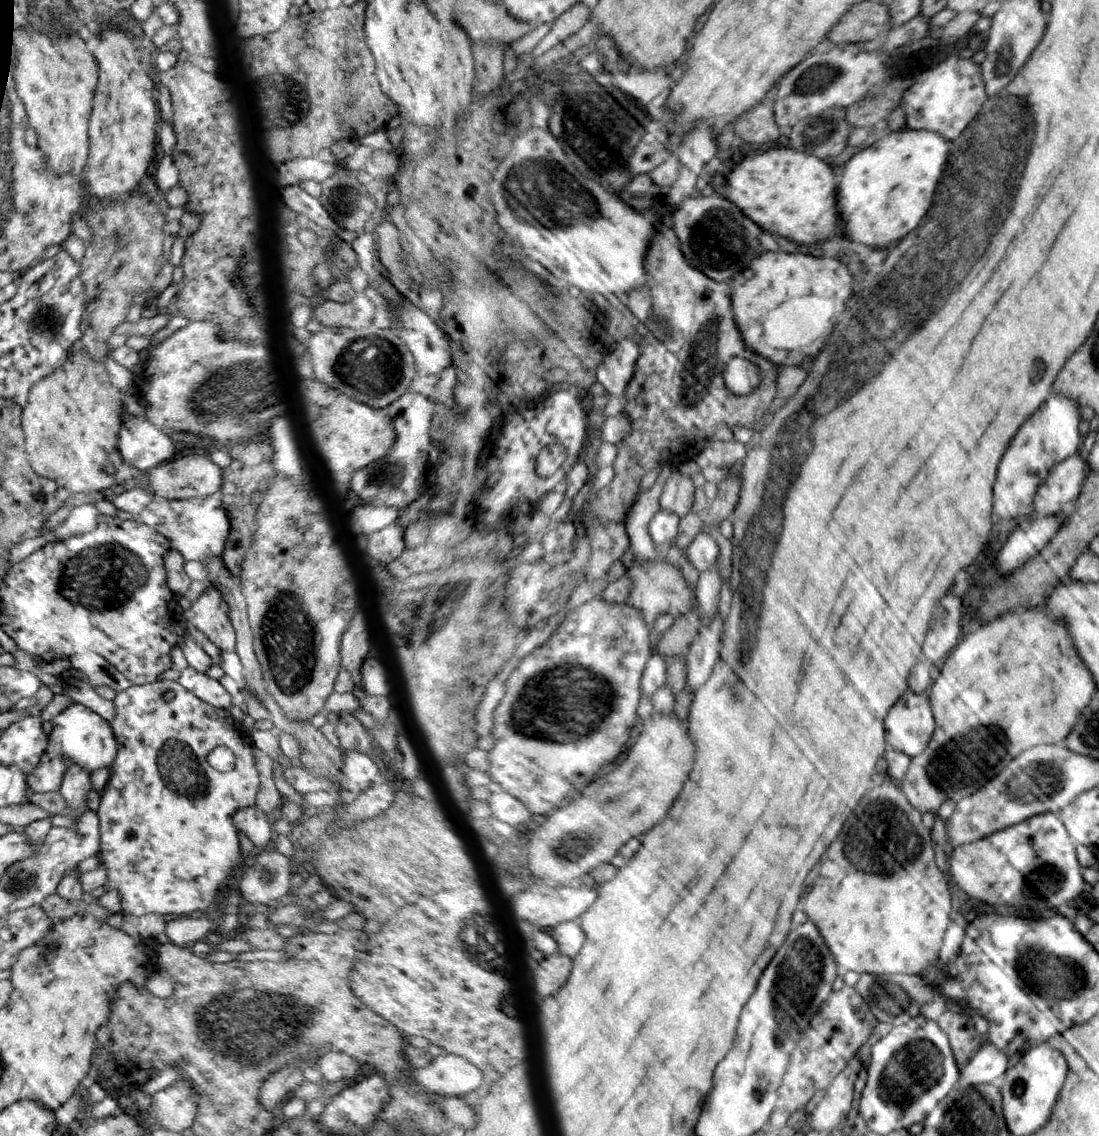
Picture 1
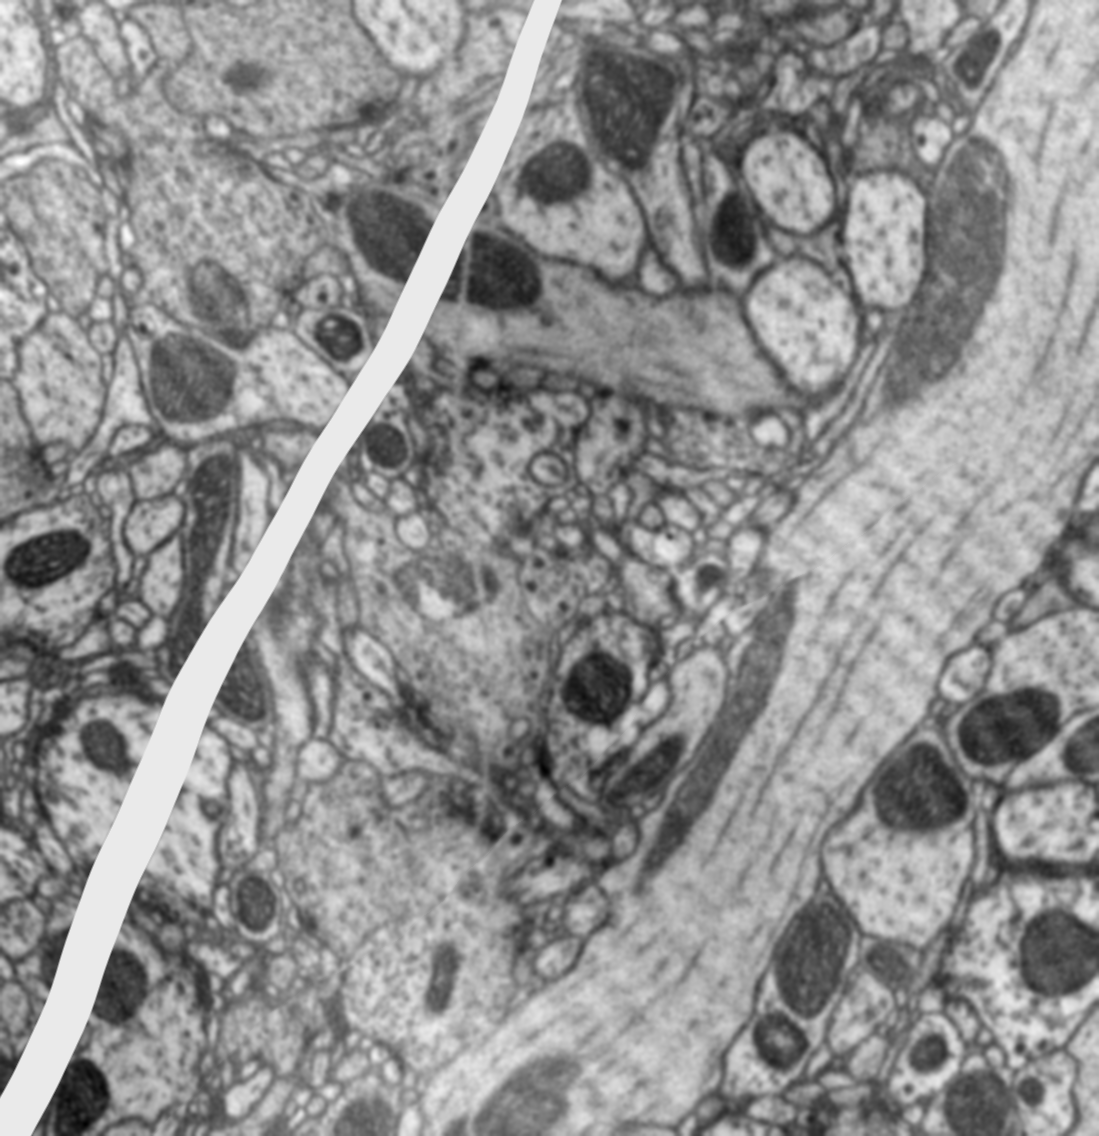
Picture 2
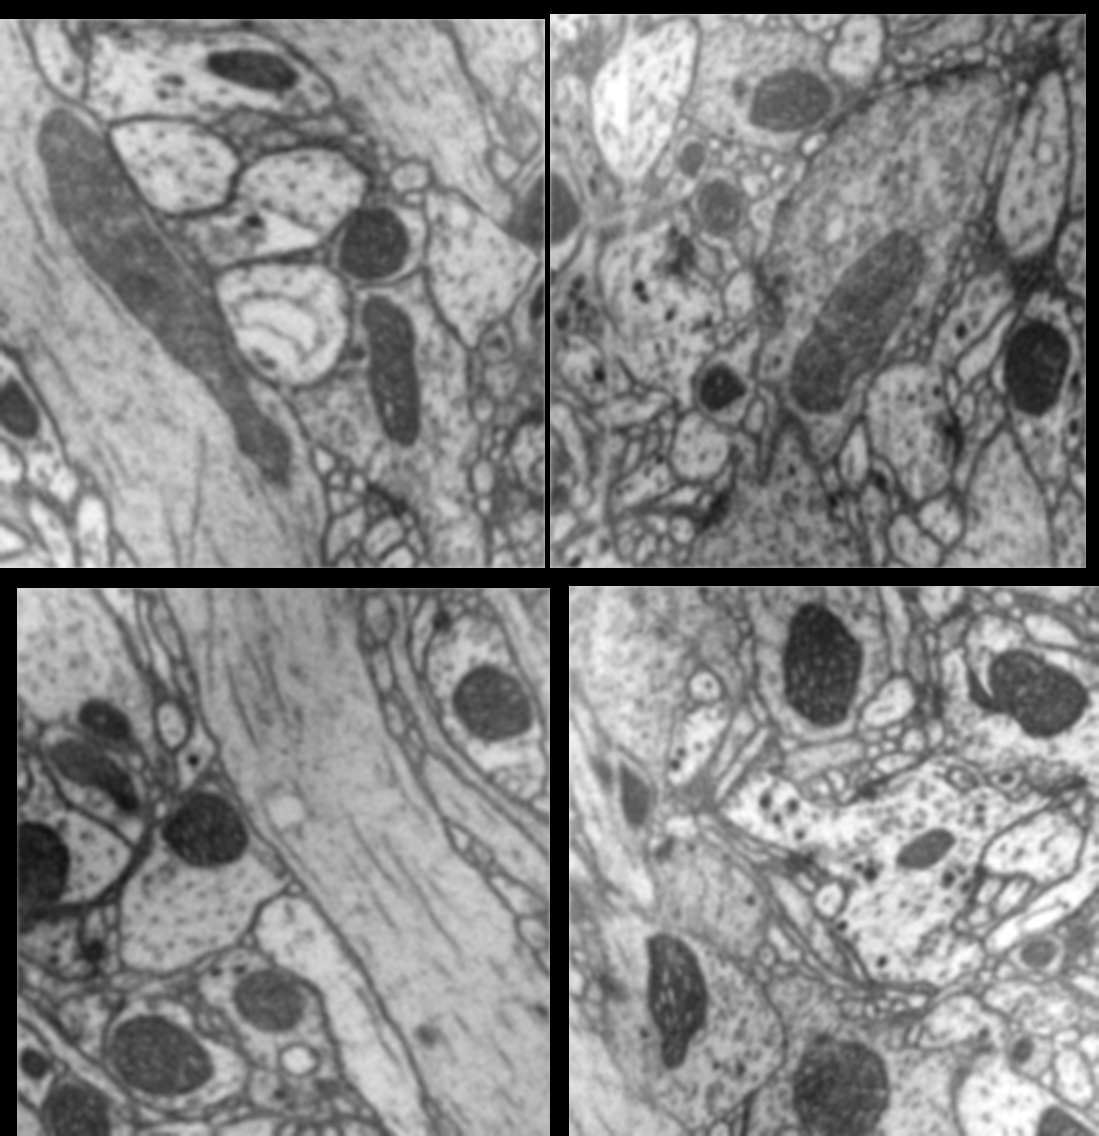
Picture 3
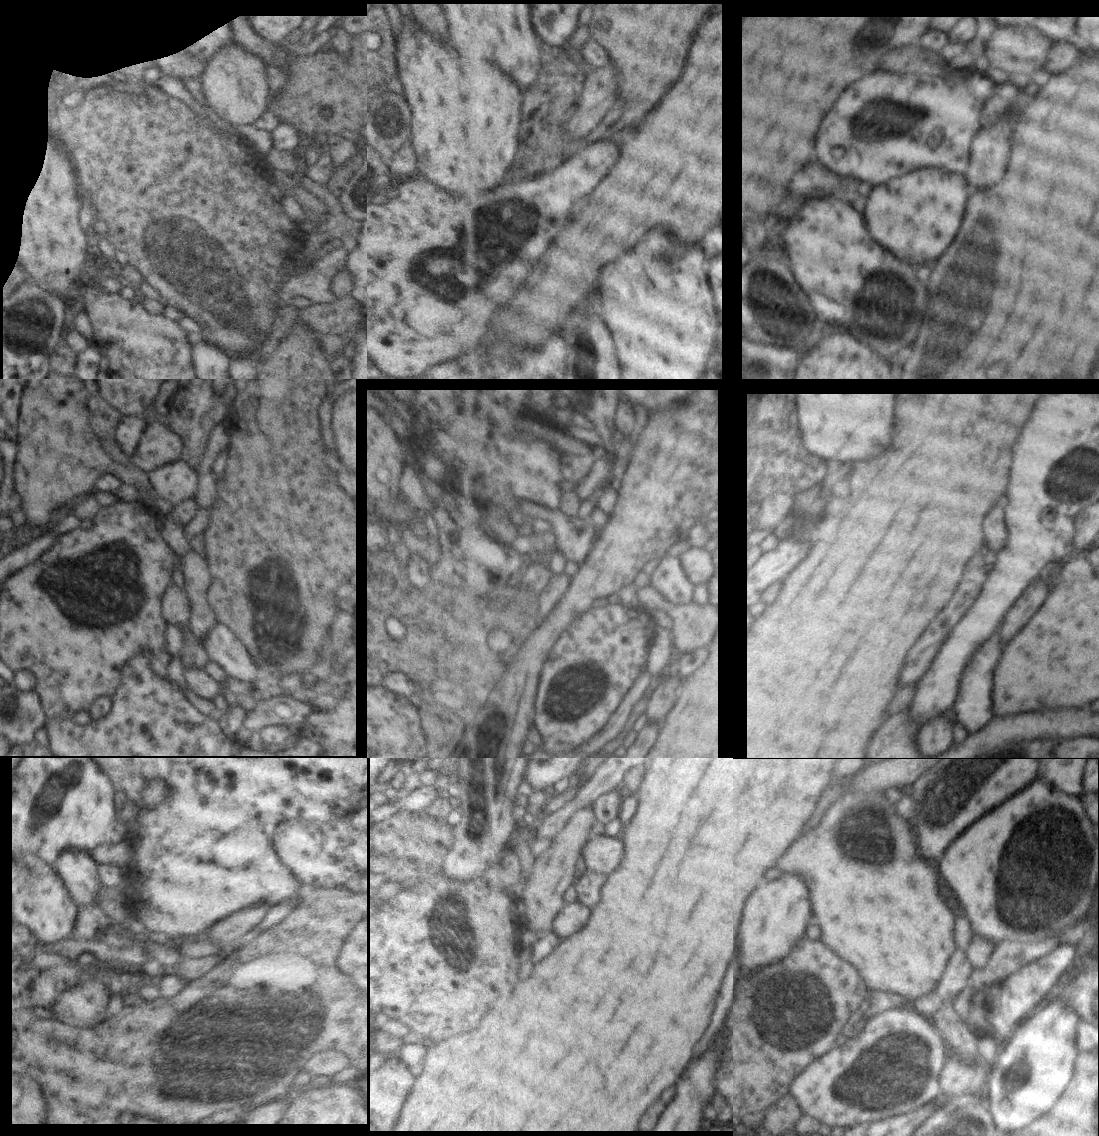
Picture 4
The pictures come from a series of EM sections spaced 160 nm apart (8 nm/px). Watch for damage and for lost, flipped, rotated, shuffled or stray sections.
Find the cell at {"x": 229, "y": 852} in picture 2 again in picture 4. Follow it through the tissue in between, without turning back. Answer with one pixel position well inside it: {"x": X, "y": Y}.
{"x": 328, "y": 852}

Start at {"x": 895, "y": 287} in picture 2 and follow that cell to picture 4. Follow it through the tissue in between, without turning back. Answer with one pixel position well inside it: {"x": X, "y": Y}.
{"x": 917, "y": 217}

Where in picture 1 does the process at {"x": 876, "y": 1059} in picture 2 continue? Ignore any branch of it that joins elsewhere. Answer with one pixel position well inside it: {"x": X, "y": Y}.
{"x": 838, "y": 1100}

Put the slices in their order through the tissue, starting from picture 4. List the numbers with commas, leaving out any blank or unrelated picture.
4, 3, 1, 2

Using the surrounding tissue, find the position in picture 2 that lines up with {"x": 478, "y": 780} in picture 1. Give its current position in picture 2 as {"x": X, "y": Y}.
{"x": 533, "y": 762}

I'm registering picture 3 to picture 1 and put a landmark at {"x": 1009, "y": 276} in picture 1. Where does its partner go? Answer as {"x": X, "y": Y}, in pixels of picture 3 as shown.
{"x": 49, "y": 257}

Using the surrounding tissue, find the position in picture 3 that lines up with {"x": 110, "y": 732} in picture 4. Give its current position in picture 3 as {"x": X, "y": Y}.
{"x": 977, "y": 810}

